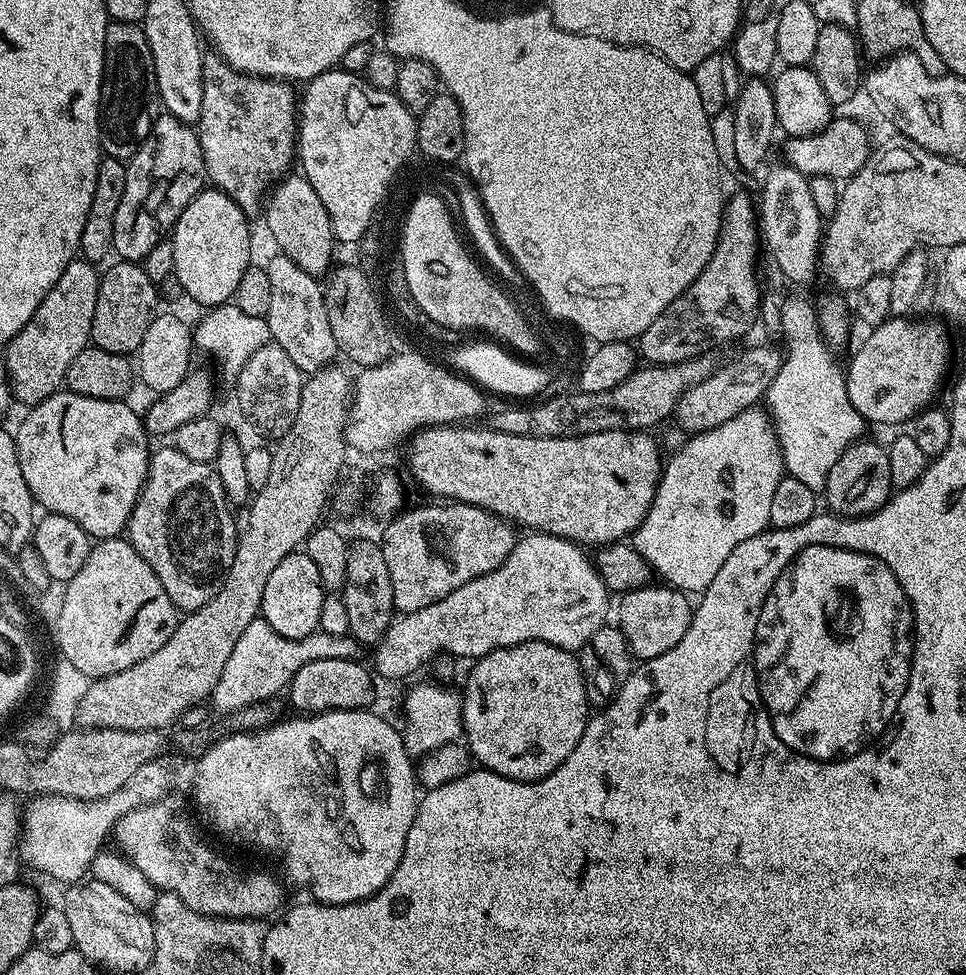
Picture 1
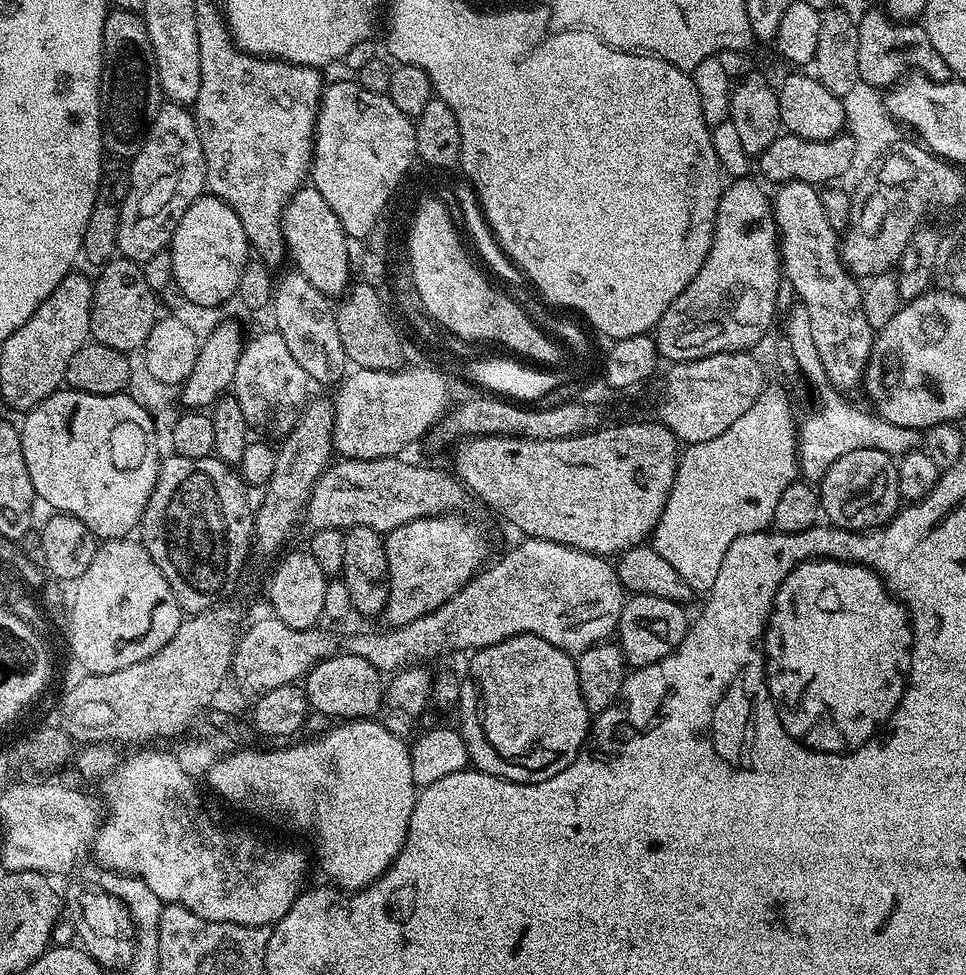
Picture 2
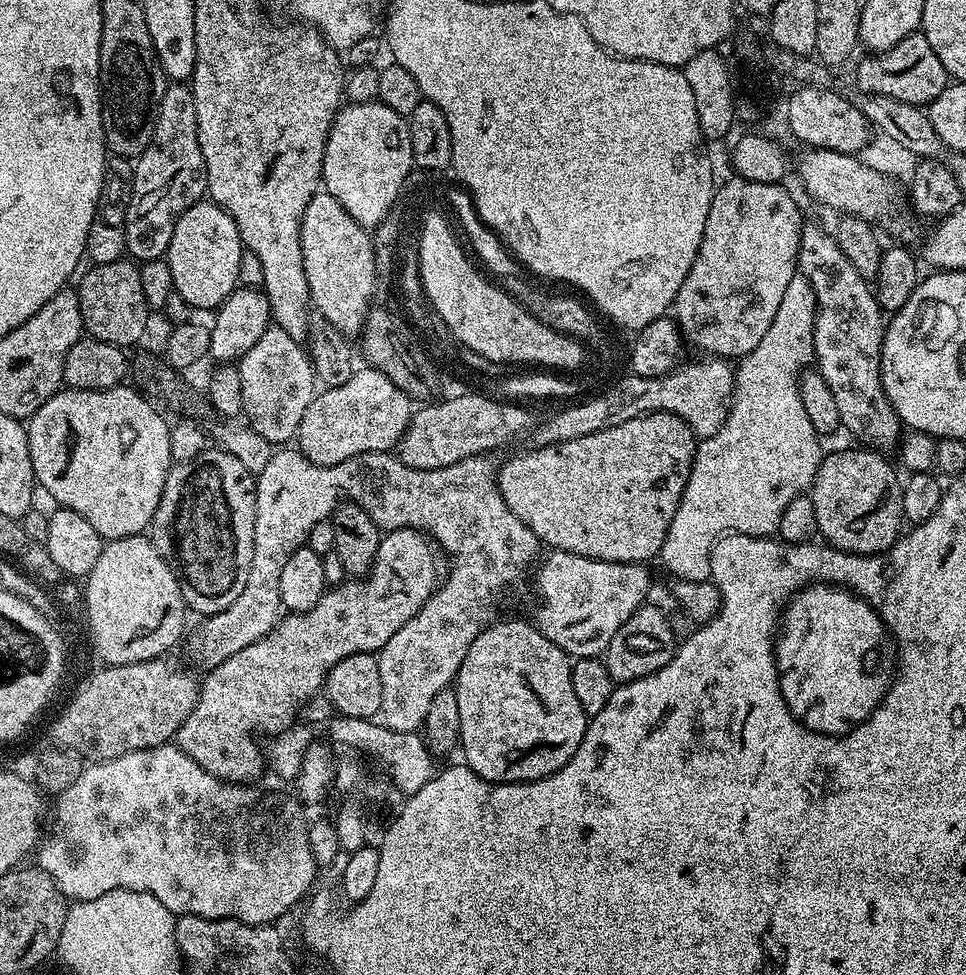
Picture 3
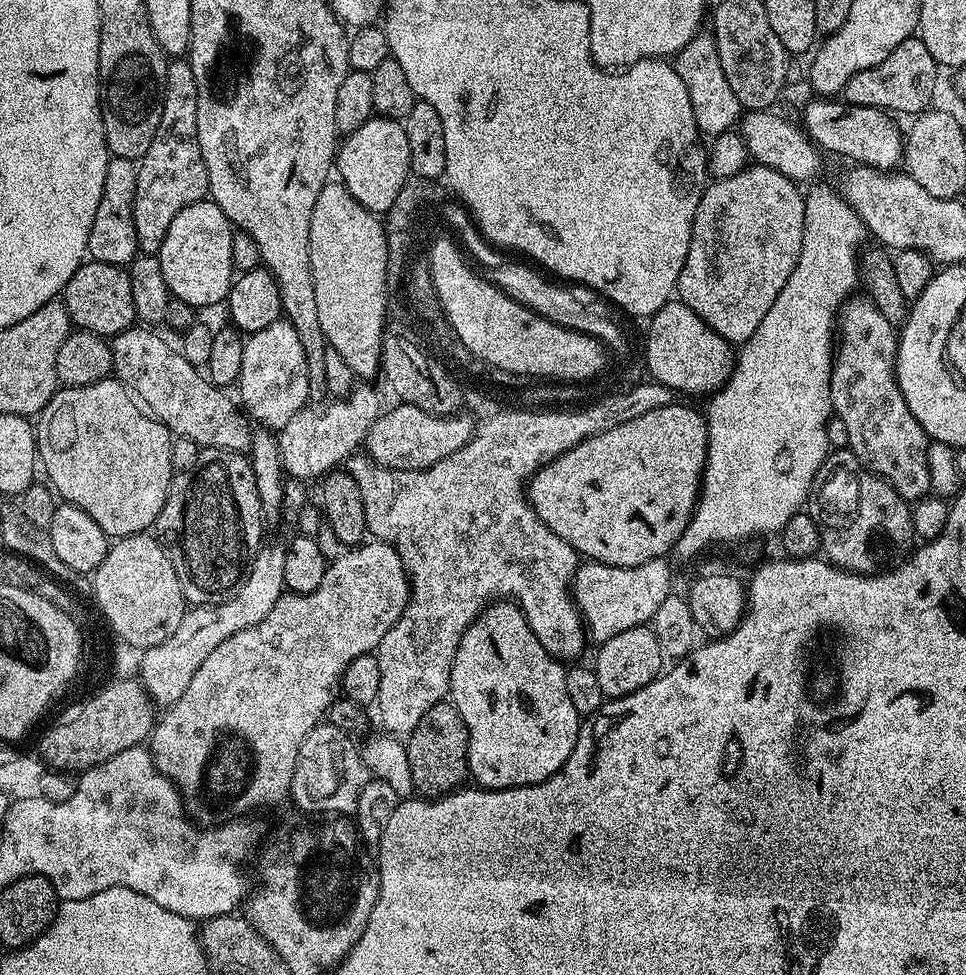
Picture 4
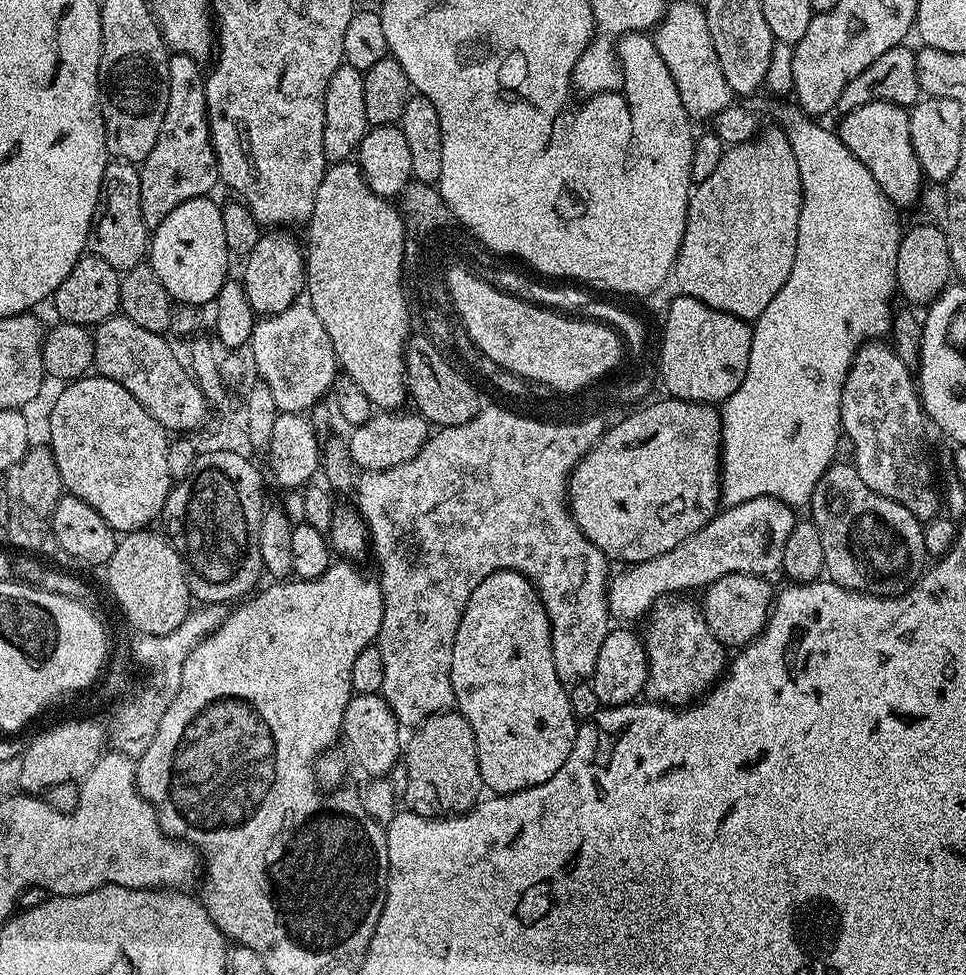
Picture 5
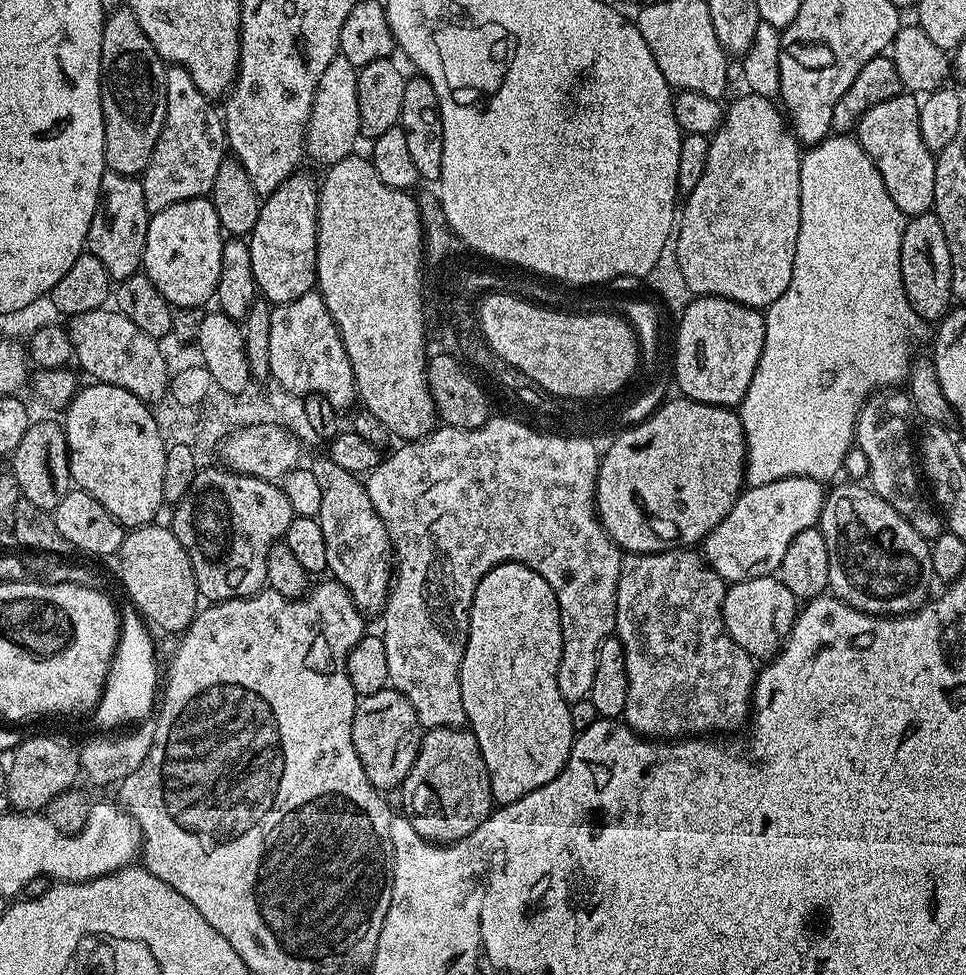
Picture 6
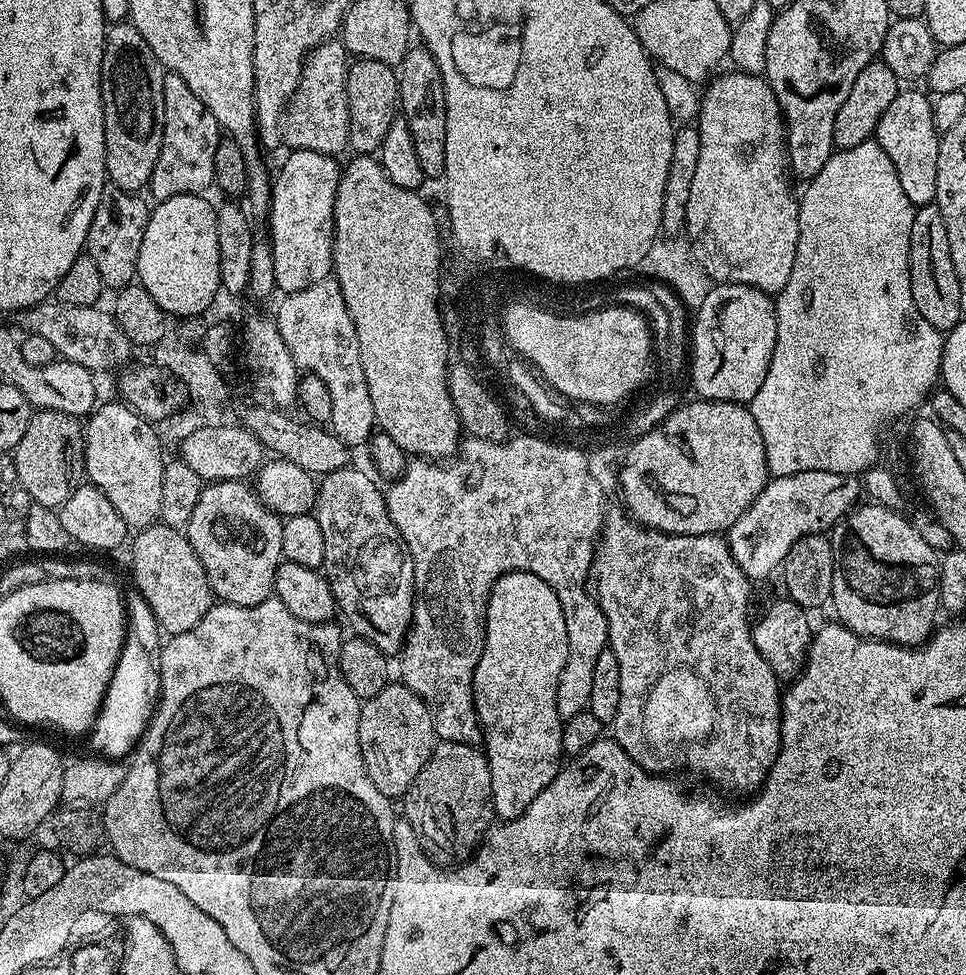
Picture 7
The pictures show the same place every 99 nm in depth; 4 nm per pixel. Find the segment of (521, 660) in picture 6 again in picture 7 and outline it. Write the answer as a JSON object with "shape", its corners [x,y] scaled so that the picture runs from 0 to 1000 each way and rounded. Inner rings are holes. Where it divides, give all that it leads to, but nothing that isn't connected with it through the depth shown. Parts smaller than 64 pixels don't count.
{"shape":[[[526,587],[520,593],[513,595],[513,600],[509,602],[509,607],[505,610],[505,625],[501,634],[501,666],[499,667],[499,675],[495,675],[495,683],[491,687],[489,711],[491,712],[491,724],[499,748],[499,763],[503,768],[505,785],[507,786],[509,832],[512,840],[521,843],[539,837],[549,827],[549,823],[553,823],[553,818],[557,818],[557,814],[561,814],[561,810],[565,806],[569,806],[571,799],[580,793],[582,787],[580,775],[585,774],[582,765],[584,739],[580,737],[578,732],[576,717],[578,716],[580,690],[588,683],[588,647],[586,646],[586,630],[582,626],[582,617],[578,617],[578,609],[573,609],[573,605],[569,605],[569,601],[561,593],[557,593],[557,589],[549,589],[548,587]]]}

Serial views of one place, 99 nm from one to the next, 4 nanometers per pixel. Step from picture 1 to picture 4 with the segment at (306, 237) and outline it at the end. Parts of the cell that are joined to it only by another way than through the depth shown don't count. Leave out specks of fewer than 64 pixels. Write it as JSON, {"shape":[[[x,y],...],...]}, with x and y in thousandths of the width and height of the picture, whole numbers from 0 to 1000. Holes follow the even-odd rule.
{"shape":[[[351,187],[333,191],[329,207],[321,224],[321,277],[325,281],[325,310],[329,314],[329,330],[337,343],[340,356],[350,359],[358,375],[371,388],[394,381],[398,339],[402,326],[401,240],[394,223],[379,215]]]}

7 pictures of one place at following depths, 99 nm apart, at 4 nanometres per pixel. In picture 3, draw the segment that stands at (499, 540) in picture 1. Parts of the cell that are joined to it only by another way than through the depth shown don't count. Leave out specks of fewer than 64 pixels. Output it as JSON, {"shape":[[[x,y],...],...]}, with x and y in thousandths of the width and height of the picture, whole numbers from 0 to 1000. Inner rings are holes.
{"shape":[[[431,542],[399,545],[380,591],[360,593],[341,602],[324,624],[295,631],[270,656],[255,663],[255,667],[246,667],[246,671],[234,675],[234,679],[212,692],[215,694],[210,694],[205,720],[201,728],[197,728],[197,736],[193,736],[182,750],[181,762],[201,777],[209,790],[222,794],[227,800],[252,806],[265,802],[275,792],[274,772],[270,760],[265,760],[265,754],[268,751],[285,753],[301,746],[313,723],[334,707],[342,687],[346,687],[354,675],[362,675],[362,671],[372,669],[392,670],[393,665],[400,663],[400,658],[404,658],[404,654],[408,654],[408,650],[412,650],[412,646],[416,646],[416,642],[420,642],[420,638],[424,638],[424,634],[429,634],[429,630],[433,630],[450,609],[458,595],[455,574],[458,570],[452,559]]]}

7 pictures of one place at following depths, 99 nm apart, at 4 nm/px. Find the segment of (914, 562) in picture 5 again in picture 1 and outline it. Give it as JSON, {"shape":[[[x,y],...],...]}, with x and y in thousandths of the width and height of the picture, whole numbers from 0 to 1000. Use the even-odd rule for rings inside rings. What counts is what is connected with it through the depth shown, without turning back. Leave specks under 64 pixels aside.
{"shape":[[[891,449],[881,455],[859,481],[851,509],[852,512],[857,512],[857,517],[861,520],[858,522],[862,526],[871,529],[896,529],[908,525],[920,509],[924,508],[918,458],[899,450]]]}

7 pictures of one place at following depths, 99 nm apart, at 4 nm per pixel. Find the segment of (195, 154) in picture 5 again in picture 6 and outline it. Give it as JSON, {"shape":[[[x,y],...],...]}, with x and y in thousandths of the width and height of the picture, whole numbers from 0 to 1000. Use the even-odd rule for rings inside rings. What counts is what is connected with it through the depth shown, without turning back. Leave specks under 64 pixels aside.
{"shape":[[[180,66],[171,69],[172,76],[172,121],[168,133],[164,137],[164,146],[159,150],[159,158],[155,158],[155,166],[144,182],[147,199],[151,203],[151,215],[154,219],[172,215],[172,211],[180,211],[184,207],[206,205],[214,202],[222,191],[222,183],[226,178],[226,170],[234,163],[234,145],[232,142],[232,125],[218,102],[201,88],[201,80],[188,67]]]}

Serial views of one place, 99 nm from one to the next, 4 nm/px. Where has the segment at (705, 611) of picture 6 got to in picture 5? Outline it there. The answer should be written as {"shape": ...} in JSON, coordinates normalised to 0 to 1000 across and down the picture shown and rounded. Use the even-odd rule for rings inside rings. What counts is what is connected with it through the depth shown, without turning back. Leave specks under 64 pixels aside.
{"shape":[[[684,613],[669,633],[665,655],[671,672],[672,719],[712,724],[729,713],[752,689],[752,666],[735,650],[726,621],[716,613]]]}

